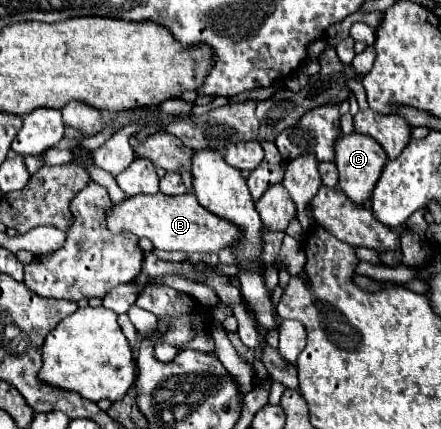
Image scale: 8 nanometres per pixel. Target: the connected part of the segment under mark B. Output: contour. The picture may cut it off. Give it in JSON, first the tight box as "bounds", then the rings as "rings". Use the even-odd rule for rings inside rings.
{"bounds":[108,193,242,253],"rings":[[[194,193],[184,195],[136,195],[124,199],[108,213],[108,225],[112,233],[130,231],[138,237],[148,237],[156,249],[162,251],[184,251],[184,253],[218,253],[220,249],[232,247],[242,237],[242,231],[226,219],[210,213],[198,205]]]}

